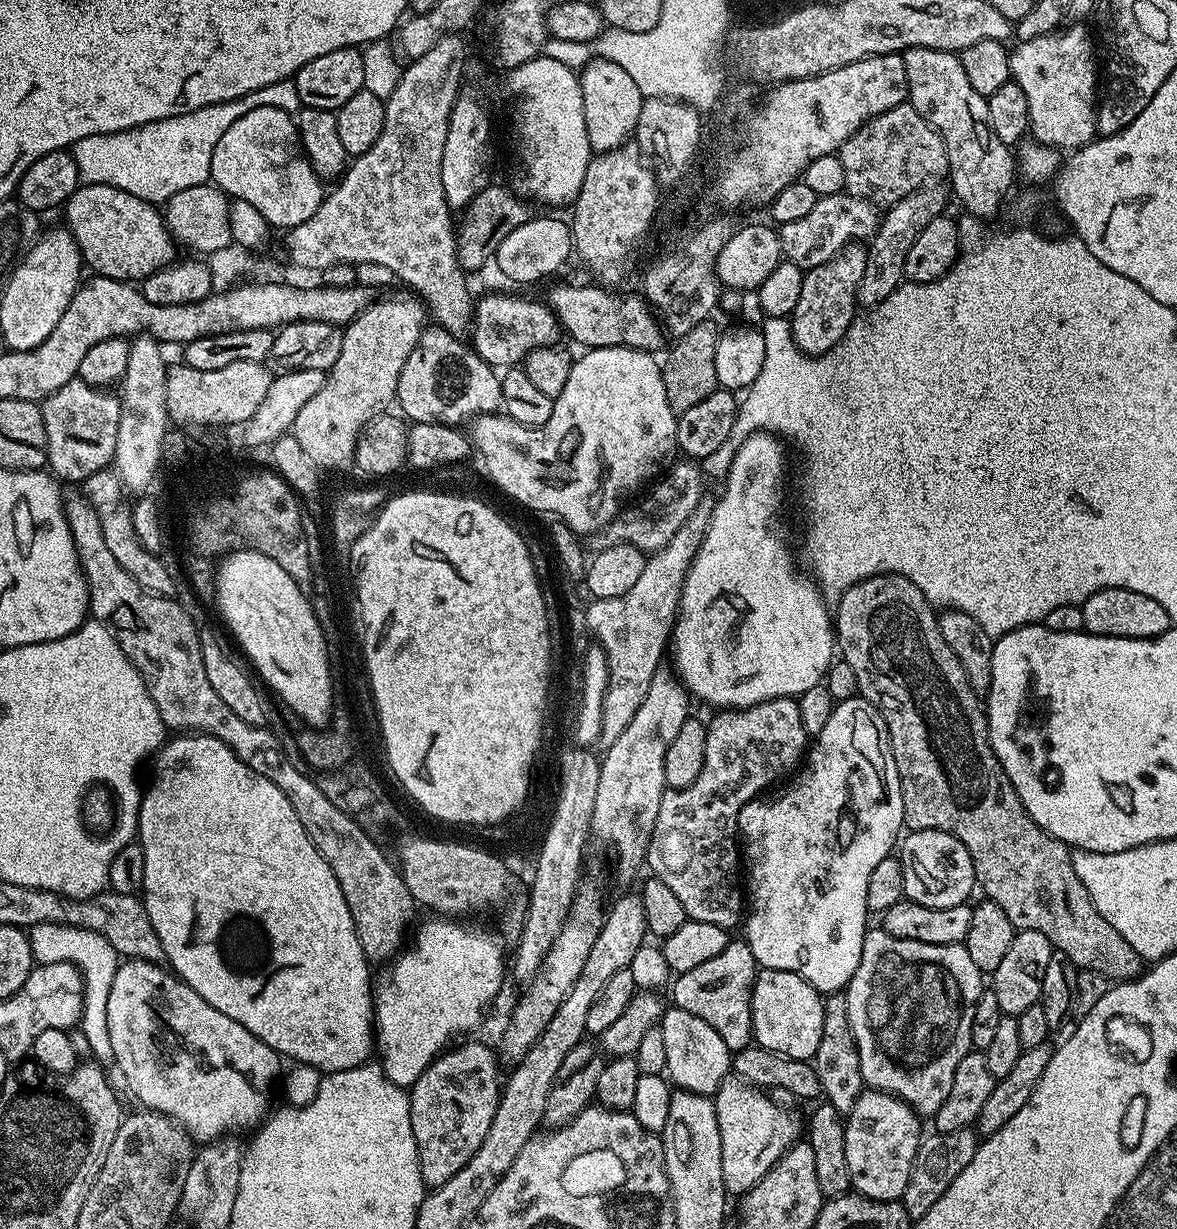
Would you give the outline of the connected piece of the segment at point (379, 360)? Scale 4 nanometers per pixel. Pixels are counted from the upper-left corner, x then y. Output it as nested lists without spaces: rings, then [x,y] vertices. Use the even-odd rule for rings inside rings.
[[[400,290],[393,296],[373,299],[344,328],[342,350],[338,353],[338,362],[325,375],[322,390],[318,390],[305,403],[291,426],[290,434],[301,443],[302,450],[310,456],[319,469],[342,470],[353,465],[355,461],[356,442],[364,425],[374,417],[385,415],[396,400],[398,378],[402,374],[402,366],[406,366],[406,358],[410,358],[410,350],[418,342],[426,327],[426,305],[419,295],[408,290]]]

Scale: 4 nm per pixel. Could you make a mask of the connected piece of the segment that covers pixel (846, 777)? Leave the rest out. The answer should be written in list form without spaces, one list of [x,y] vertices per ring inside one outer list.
[[[859,694],[839,701],[822,734],[814,737],[806,763],[791,781],[793,784],[777,800],[757,798],[742,806],[736,823],[739,835],[748,836],[746,900],[750,907],[742,924],[743,939],[748,941],[760,968],[798,974],[821,994],[843,993],[850,978],[854,978],[858,958],[862,958],[864,933],[870,928],[866,885],[874,866],[893,851],[888,844],[888,828],[880,828],[880,824],[852,824],[852,820],[872,820],[872,816],[880,816],[880,812],[876,812],[876,792],[860,792],[860,788],[856,788],[856,784],[864,784],[864,780],[876,780],[876,772],[872,772],[876,728],[872,728],[872,724],[876,724],[879,716],[880,709]]]

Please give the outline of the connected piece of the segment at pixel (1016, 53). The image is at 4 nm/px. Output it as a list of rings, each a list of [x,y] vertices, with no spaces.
[[[1070,24],[1065,28],[1052,32],[1050,35],[1043,35],[1040,38],[1023,40],[1017,43],[1016,48],[1012,48],[1009,53],[1009,60],[1011,62],[1011,79],[1018,84],[1023,91],[1025,91],[1026,100],[1030,107],[1030,120],[1031,126],[1029,128],[1031,137],[1040,144],[1050,145],[1057,150],[1075,150],[1080,148],[1084,144],[1088,144],[1096,135],[1096,110],[1098,107],[1098,88],[1096,92],[1096,68],[1098,72],[1098,56],[1094,54],[1094,46],[1096,47],[1093,35],[1092,38],[1089,32],[1084,28],[1082,24]]]

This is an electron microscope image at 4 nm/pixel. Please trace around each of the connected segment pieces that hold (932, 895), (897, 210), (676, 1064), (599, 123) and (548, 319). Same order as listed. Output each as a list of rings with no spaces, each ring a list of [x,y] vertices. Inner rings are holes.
[[[942,830],[909,831],[907,835],[898,844],[905,897],[931,908],[945,908],[965,903],[972,888],[974,892],[977,887],[974,862],[970,862],[966,846],[962,846],[958,838]]]
[[[929,182],[924,187],[914,190],[910,194],[906,194],[906,198],[902,198],[896,204],[891,205],[887,209],[888,212],[883,213],[882,219],[876,225],[876,232],[867,241],[868,257],[866,258],[866,270],[862,274],[862,282],[858,282],[858,290],[856,291],[857,305],[875,306],[881,304],[886,298],[890,298],[890,294],[894,294],[894,290],[899,288],[904,280],[904,267],[906,266],[906,254],[910,254],[910,246],[914,246],[914,238],[918,238],[918,234],[922,234],[922,230],[926,226],[930,226],[930,222],[934,222],[934,218],[945,215],[944,208],[950,201],[950,192],[947,187],[944,188],[940,182]]]
[[[675,1006],[665,1009],[658,1026],[665,1039],[665,1071],[669,1081],[681,1091],[713,1097],[731,1073],[733,1058],[733,1053],[714,1026]]]
[[[592,59],[585,68],[579,69],[582,86],[582,110],[586,118],[586,134],[590,138],[593,153],[609,152],[629,143],[630,137],[638,126],[645,96],[640,87],[618,66],[609,60]]]
[[[484,296],[475,301],[470,325],[470,346],[490,365],[519,365],[535,348],[561,343],[560,320],[547,303],[523,300],[520,296]]]

